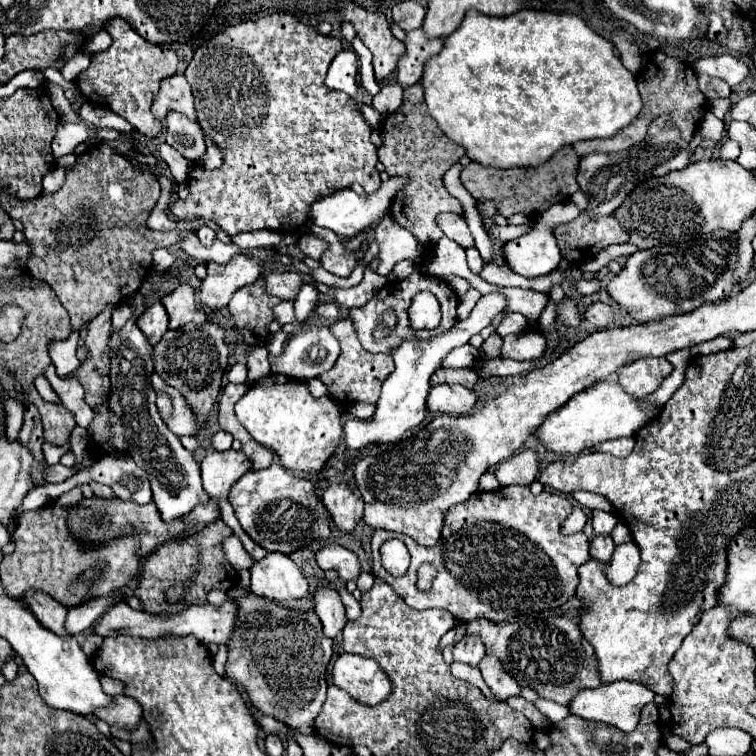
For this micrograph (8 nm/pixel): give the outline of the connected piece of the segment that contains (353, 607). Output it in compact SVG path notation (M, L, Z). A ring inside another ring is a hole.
M345 587L337 589L337 593L339 593L339 597L341 597L341 601L343 601L345 609L347 609L347 619L357 619L357 615L361 615L361 609L359 609L357 599Z

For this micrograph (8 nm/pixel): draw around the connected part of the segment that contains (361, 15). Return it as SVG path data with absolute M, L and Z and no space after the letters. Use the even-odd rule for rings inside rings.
M349 3L341 9L341 19L353 23L357 37L373 53L375 77L381 81L389 73L393 73L397 67L397 61L405 53L405 45L391 35L391 29L389 29L385 15L375 13L375 11L367 11L363 7Z

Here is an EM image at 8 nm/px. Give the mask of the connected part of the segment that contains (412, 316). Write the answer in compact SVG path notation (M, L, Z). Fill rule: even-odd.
M419 291L413 297L408 310L410 325L413 329L435 329L441 322L440 304L437 297L429 291Z

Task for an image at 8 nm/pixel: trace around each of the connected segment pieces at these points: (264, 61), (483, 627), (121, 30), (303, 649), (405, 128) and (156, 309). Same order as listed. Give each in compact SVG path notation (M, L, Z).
M275 13L275 15L267 15L261 17L257 21L245 21L233 27L227 27L223 33L217 33L213 39L205 41L193 55L185 77L193 89L193 99L195 99L195 111L197 111L197 121L203 129L203 133L219 147L219 151L223 153L223 165L219 169L205 169L199 163L193 163L189 169L189 177L187 177L187 185L189 185L189 197L177 199L171 205L171 213L177 219L213 219L227 235L237 235L241 231L255 231L255 229L273 229L279 233L289 233L289 231L301 231L301 227L307 225L307 211L311 207L311 203L315 203L321 197L327 197L329 193L335 193L339 189L351 187L353 183L359 183L367 193L375 193L381 187L381 179L379 179L379 171L375 169L377 165L377 149L371 143L371 127L369 123L363 119L363 115L357 111L357 107L353 107L353 99L341 91L333 91L329 87L325 87L323 79L327 73L329 63L333 61L333 57L343 49L343 43L337 37L331 35L321 35L315 31L315 27L311 25L303 25L301 21L297 21L293 15L289 13Z
M551 617L543 623L491 623L487 619L473 619L467 623L467 633L479 633L487 653L501 659L505 671L519 683L519 687L533 689L539 697L567 705L577 691L601 685L597 657L591 643L581 635L577 623L569 617Z
M113 17L105 23L105 29L113 43L109 49L91 55L91 65L77 77L81 93L87 97L87 101L107 107L117 115L141 115L141 121L153 121L157 127L161 127L161 121L153 119L151 115L151 101L161 79L177 71L177 53L163 45L149 43L137 31L133 31L125 19Z
M233 587L227 591L227 597L237 603L237 621L235 629L229 637L229 659L225 663L225 675L235 683L241 685L243 691L249 695L249 703L259 709L263 715L275 717L281 723L297 729L303 735L313 733L313 721L325 703L327 691L327 665L333 655L331 639L323 633L321 621L317 613L311 611L295 611L291 607L279 603L267 603L257 597L253 591L245 587Z
M419 83L405 89L401 109L385 119L381 133L385 133L385 145L379 149L379 161L385 165L385 171L391 177L409 177L409 185L401 189L391 203L393 219L401 221L401 225L423 243L425 253L431 253L435 241L443 237L441 229L435 223L435 217L439 213L463 213L461 203L447 193L441 179L445 171L465 155L465 149L445 137L437 123L431 119L423 99L423 87Z
M161 301L151 303L139 317L137 317L137 327L145 333L147 341L151 345L157 345L161 335L167 331L167 311L161 305Z

